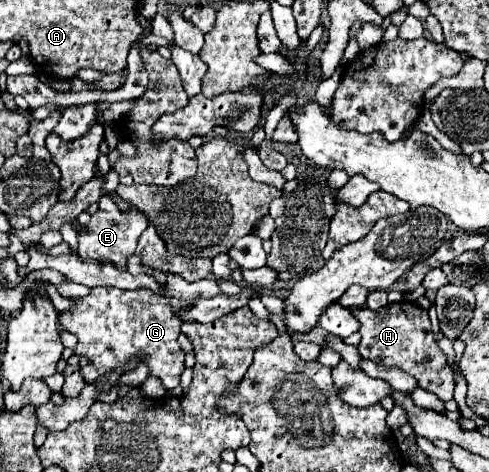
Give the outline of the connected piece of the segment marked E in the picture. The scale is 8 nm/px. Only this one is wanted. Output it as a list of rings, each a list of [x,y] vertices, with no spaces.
[[[103,195],[99,199],[99,211],[91,215],[91,221],[87,223],[87,231],[79,235],[79,255],[83,259],[111,261],[119,269],[125,269],[127,257],[131,257],[135,253],[137,239],[145,229],[147,229],[147,217],[143,217],[143,213],[131,211],[129,215],[125,215],[119,211],[119,207],[107,195]]]

